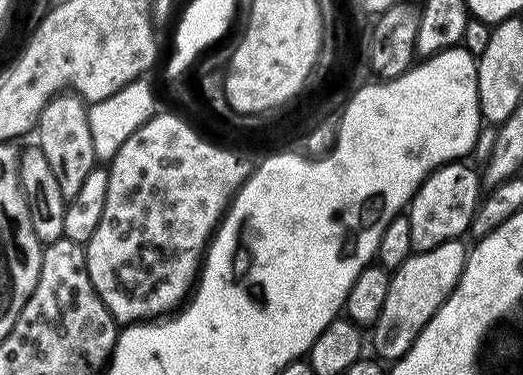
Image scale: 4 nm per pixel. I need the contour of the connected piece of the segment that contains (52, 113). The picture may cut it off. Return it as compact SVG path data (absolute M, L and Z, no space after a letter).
M73 93L52 96L49 105L42 110L35 130L35 137L39 139L37 148L41 150L53 175L55 175L65 201L73 199L79 193L83 181L97 163L87 112L86 104Z

